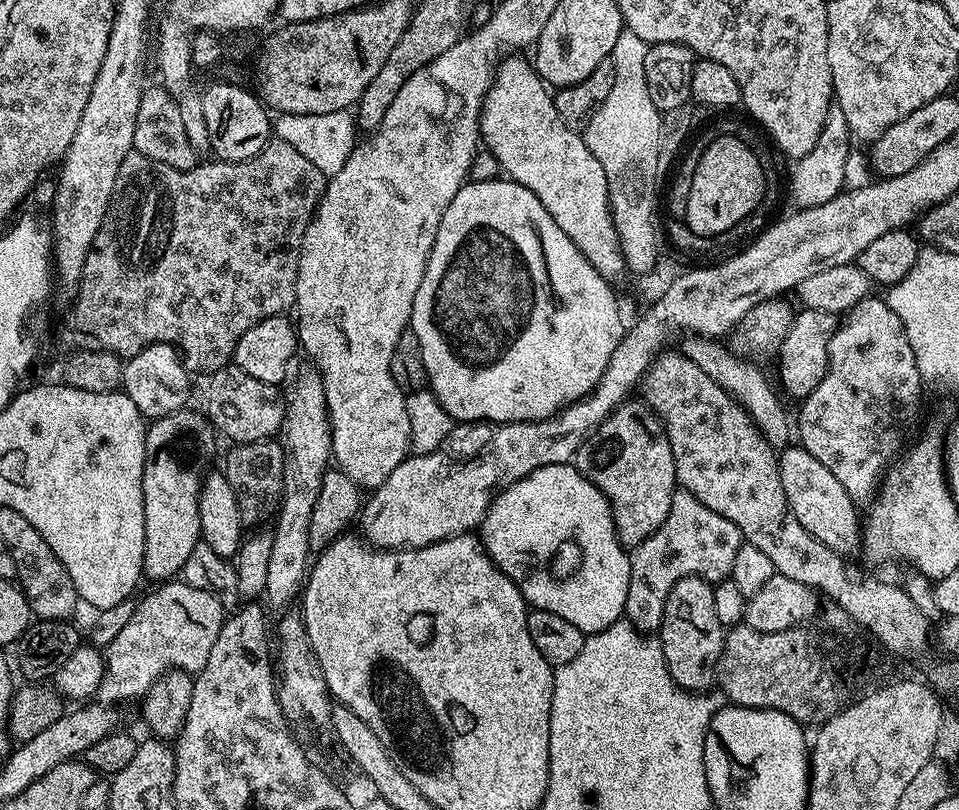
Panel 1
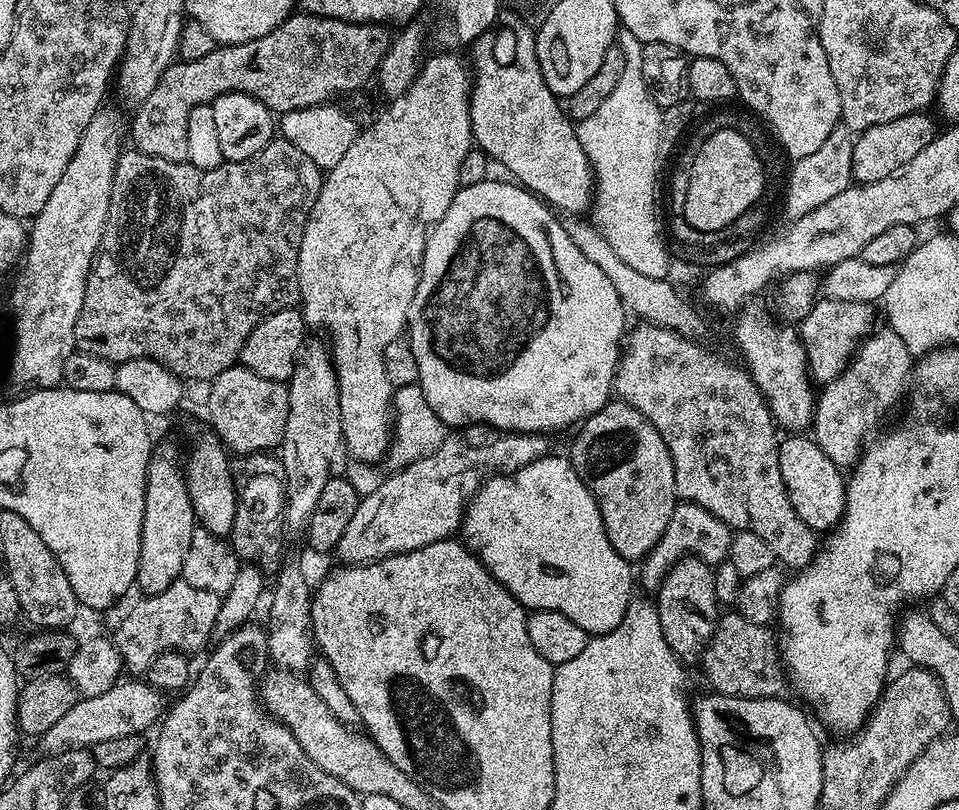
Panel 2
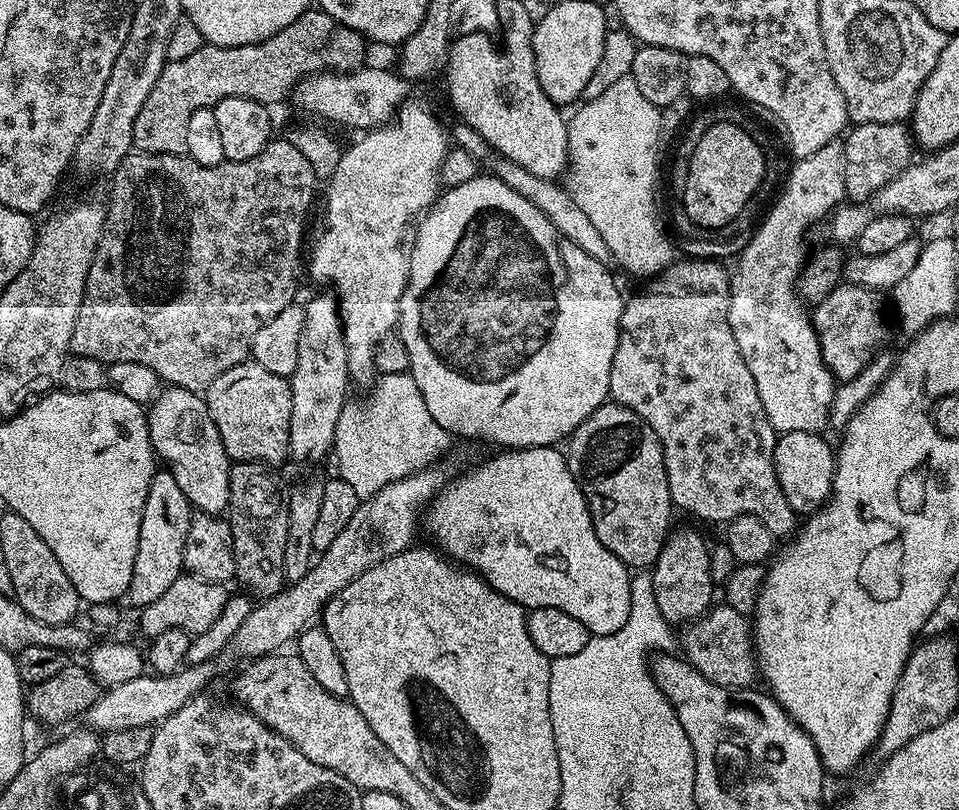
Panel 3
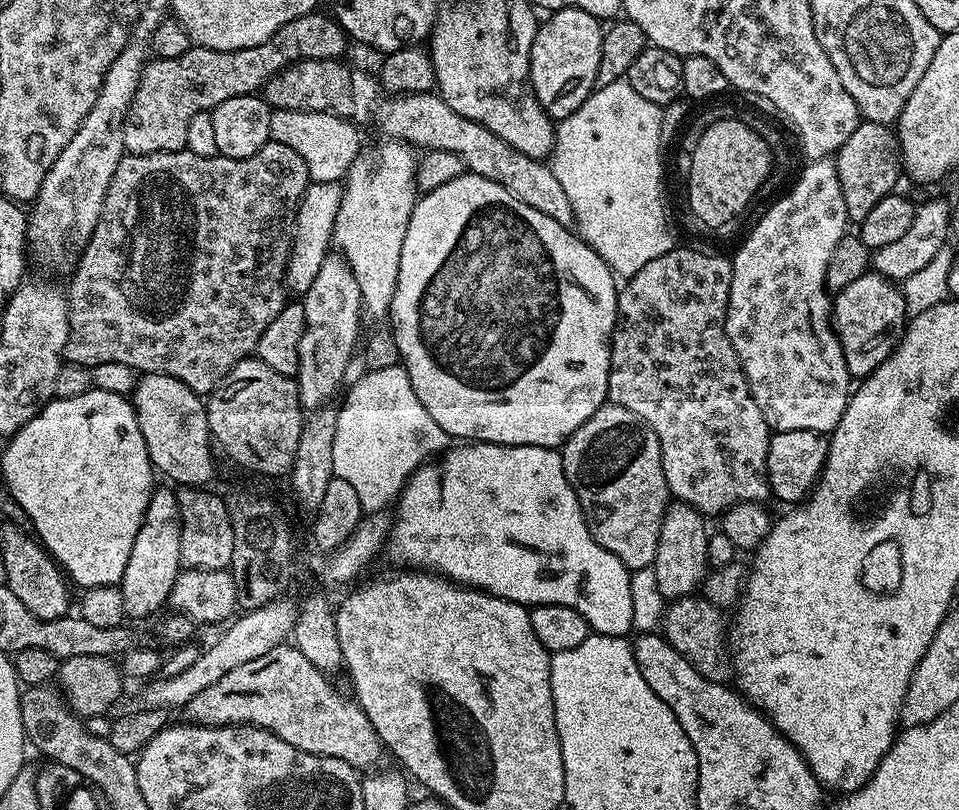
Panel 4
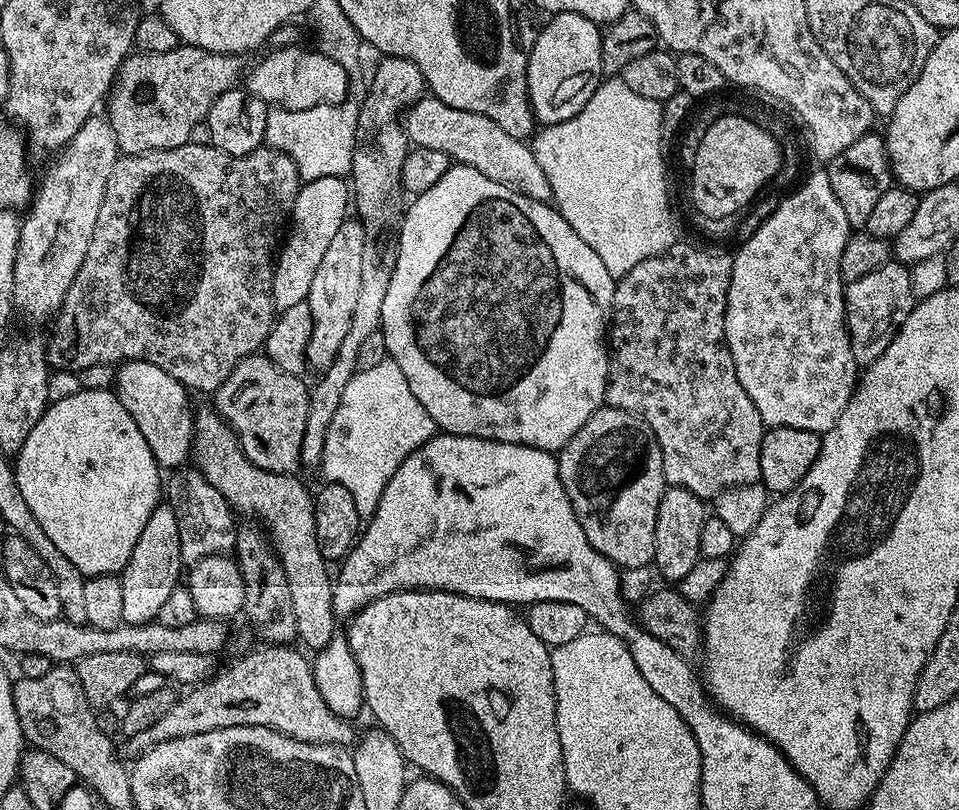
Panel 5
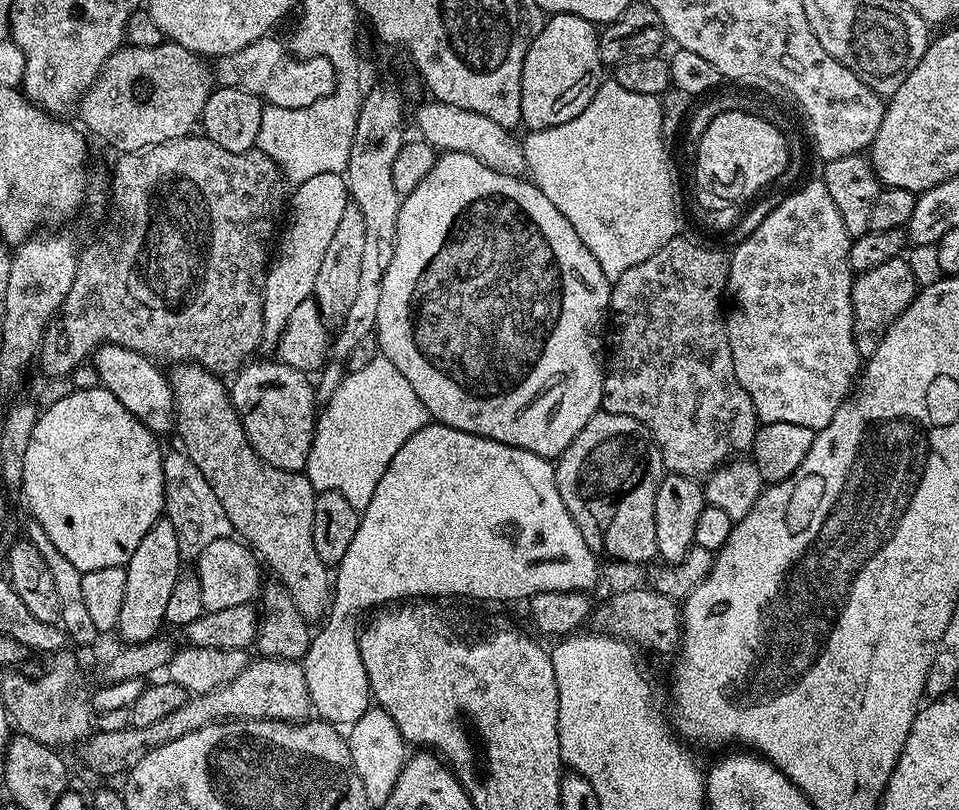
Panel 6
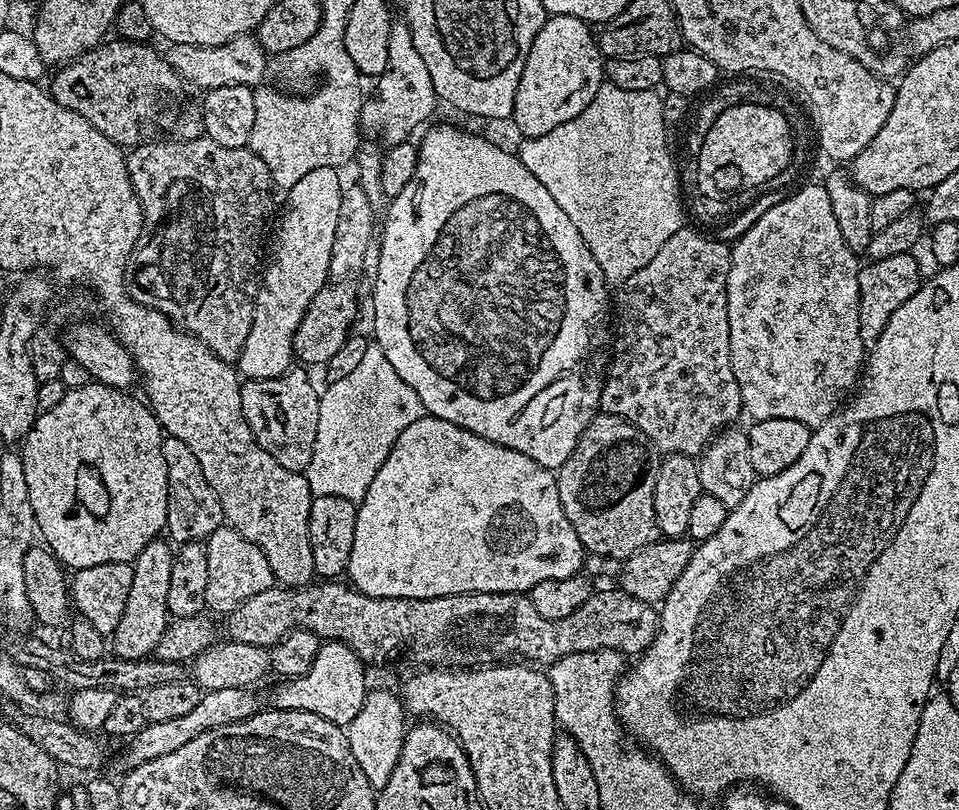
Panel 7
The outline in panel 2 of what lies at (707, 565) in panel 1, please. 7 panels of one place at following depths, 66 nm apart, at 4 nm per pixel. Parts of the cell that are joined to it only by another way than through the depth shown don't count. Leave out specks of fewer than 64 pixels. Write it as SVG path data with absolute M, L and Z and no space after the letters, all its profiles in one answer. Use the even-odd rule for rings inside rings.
M687 502L677 503L674 514L670 514L670 522L666 522L666 530L662 534L662 538L654 546L654 550L650 550L650 554L644 557L638 568L638 584L645 588L645 593L655 593L660 583L666 578L666 574L671 568L684 557L694 555L699 560L704 560L707 564L713 566L721 564L723 560L728 559L728 551L732 545L733 529L728 527L726 522L722 522L722 518L714 518L714 514L710 514L710 510L702 510L702 506L694 506Z

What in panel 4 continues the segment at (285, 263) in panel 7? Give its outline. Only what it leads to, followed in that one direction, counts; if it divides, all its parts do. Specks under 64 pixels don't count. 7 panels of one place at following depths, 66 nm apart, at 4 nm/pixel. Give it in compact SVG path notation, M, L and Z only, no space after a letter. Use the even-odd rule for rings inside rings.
M309 183L298 206L296 226L292 230L292 253L288 256L288 265L284 271L284 286L289 293L303 294L310 290L314 278L318 278L318 270L322 270L322 262L330 255L333 247L334 222L338 218L341 202L342 188L339 183Z

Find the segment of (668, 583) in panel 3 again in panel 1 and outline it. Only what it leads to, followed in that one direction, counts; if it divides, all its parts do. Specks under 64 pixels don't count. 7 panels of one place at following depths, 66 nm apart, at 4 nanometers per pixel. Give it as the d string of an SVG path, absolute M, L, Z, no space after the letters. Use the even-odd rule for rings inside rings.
M687 576L674 582L674 590L666 598L658 639L666 666L679 688L704 694L716 684L716 664L724 649L725 635L726 629L718 622L714 610L713 585L700 576Z

